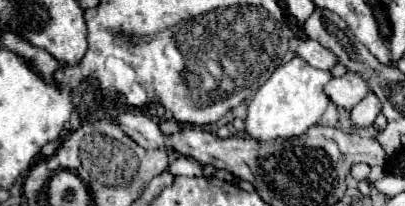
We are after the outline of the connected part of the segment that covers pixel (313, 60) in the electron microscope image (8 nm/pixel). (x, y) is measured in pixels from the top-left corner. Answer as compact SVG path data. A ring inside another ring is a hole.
M301 40L295 54L301 56L303 60L307 60L315 68L331 70L339 64L339 58L335 58L335 54L331 54L331 50L327 50L325 46L321 46L315 40Z

